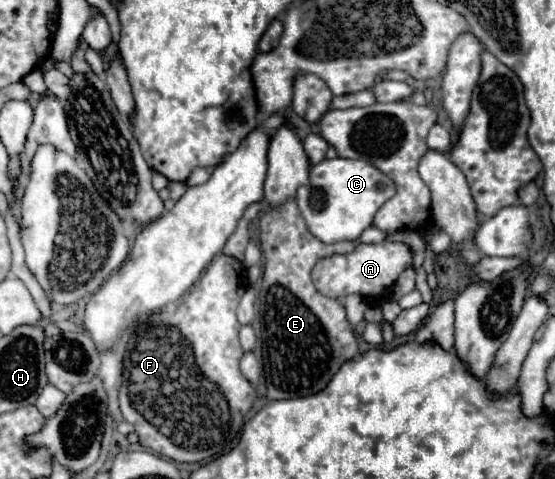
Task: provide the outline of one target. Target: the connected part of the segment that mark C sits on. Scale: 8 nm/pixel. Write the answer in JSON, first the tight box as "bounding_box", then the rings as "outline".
{"bounding_box":[297,157,395,243],"outline":[[[333,157],[333,159],[323,159],[321,163],[315,163],[309,171],[309,183],[301,185],[297,189],[297,207],[301,211],[301,215],[307,221],[309,231],[323,243],[337,243],[337,241],[345,241],[351,239],[355,241],[367,227],[371,227],[373,217],[377,213],[377,209],[389,201],[389,197],[393,197],[395,193],[395,185],[393,179],[385,177],[385,173],[381,173],[375,165],[369,165],[367,161],[353,161],[353,159],[345,159],[345,157]]]}

